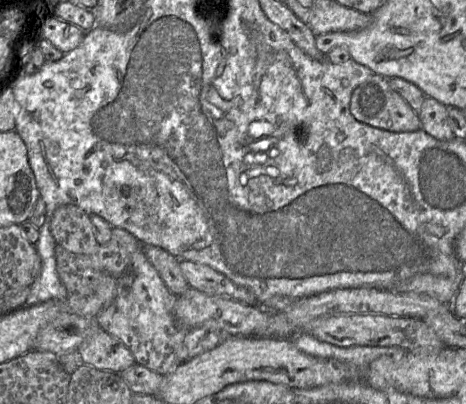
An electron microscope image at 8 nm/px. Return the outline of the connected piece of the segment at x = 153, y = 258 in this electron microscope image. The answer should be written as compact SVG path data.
M143 244L142 251L174 296L180 296L189 289L177 258L164 249L149 244Z

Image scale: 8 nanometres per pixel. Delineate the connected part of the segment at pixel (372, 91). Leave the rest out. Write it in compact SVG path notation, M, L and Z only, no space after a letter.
M373 74L359 85L351 97L351 114L359 122L388 131L411 132L419 130L421 121L418 114L399 93L391 88L389 79L379 74Z

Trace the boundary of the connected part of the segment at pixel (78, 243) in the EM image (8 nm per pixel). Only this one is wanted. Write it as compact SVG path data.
M62 205L53 212L50 230L56 245L71 253L90 254L98 247L89 214L75 205Z

